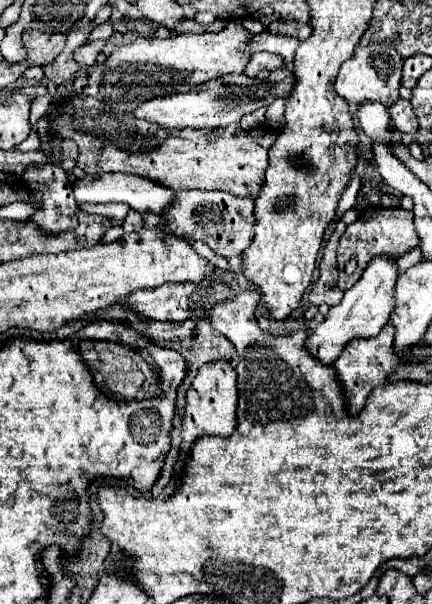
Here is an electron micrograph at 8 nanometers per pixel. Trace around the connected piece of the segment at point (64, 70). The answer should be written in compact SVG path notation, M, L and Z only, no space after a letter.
M65 48L63 52L67 52L65 56L61 54L59 60L55 60L53 64L47 64L43 70L45 70L45 76L53 82L53 84L63 84L65 80L73 78L73 74L79 70L79 66L73 62L71 58L71 48Z

